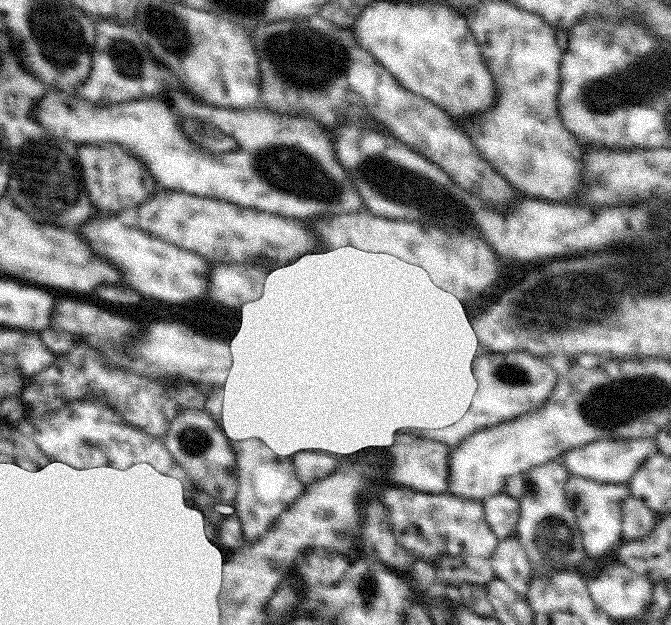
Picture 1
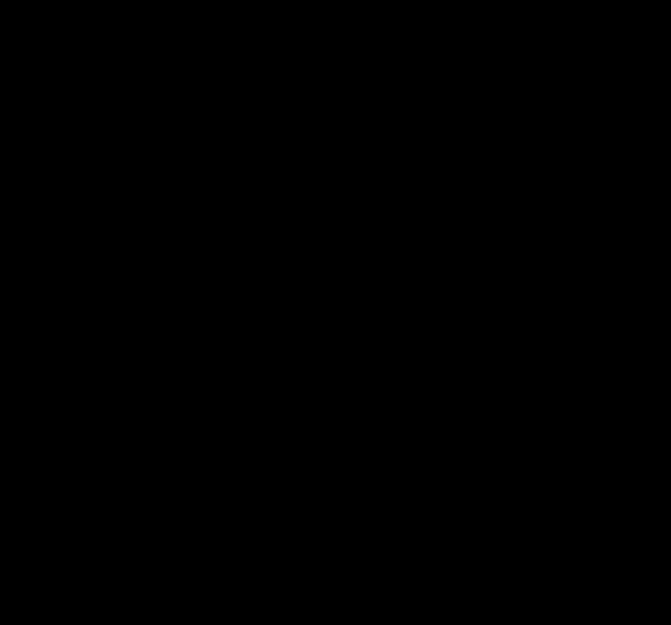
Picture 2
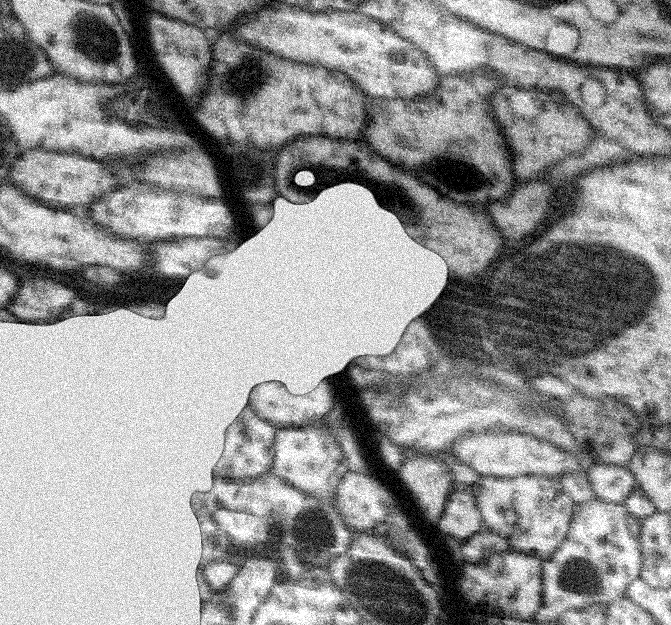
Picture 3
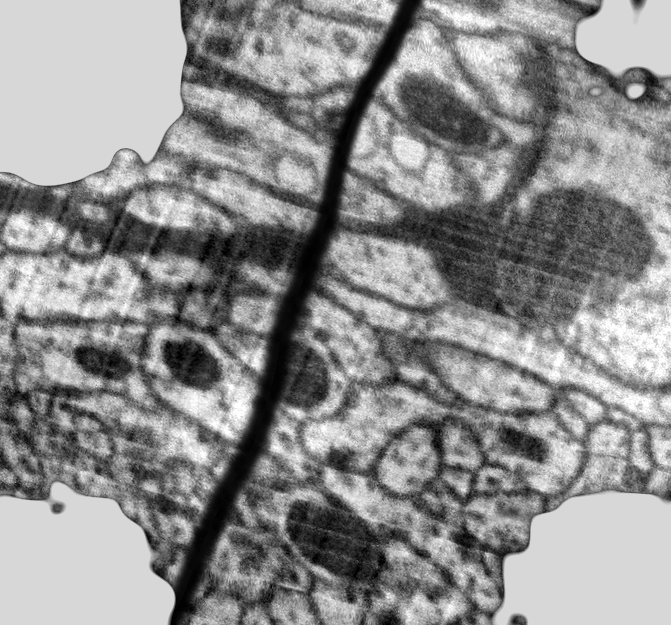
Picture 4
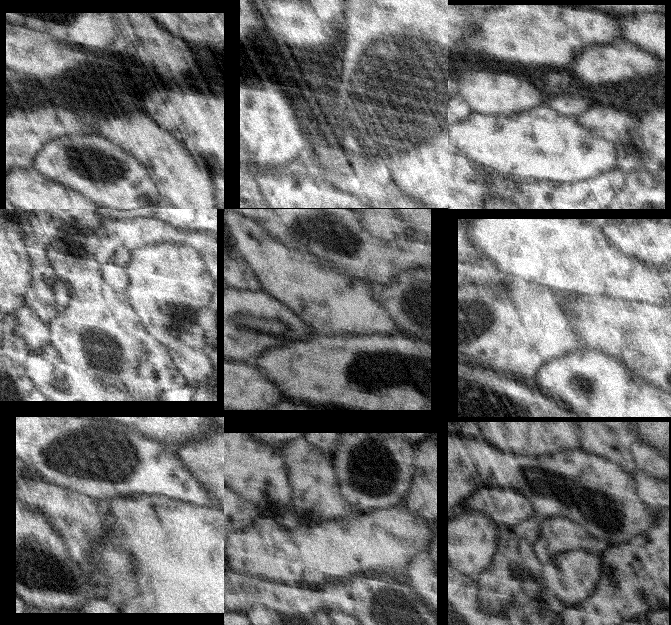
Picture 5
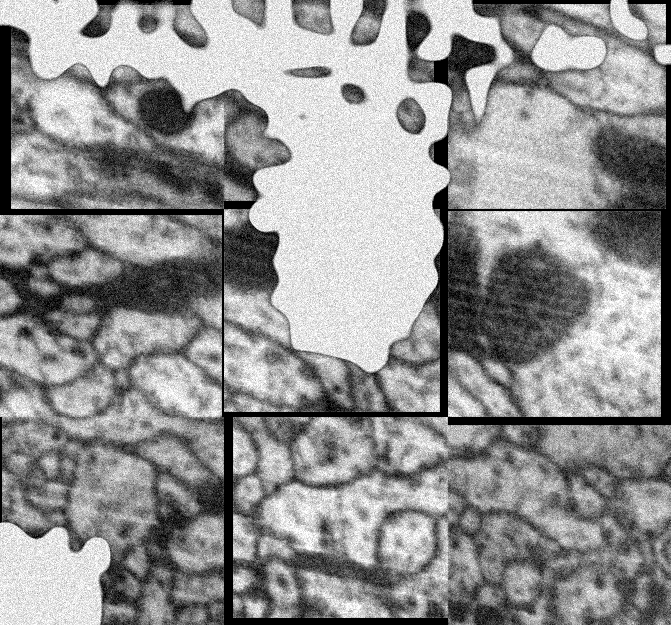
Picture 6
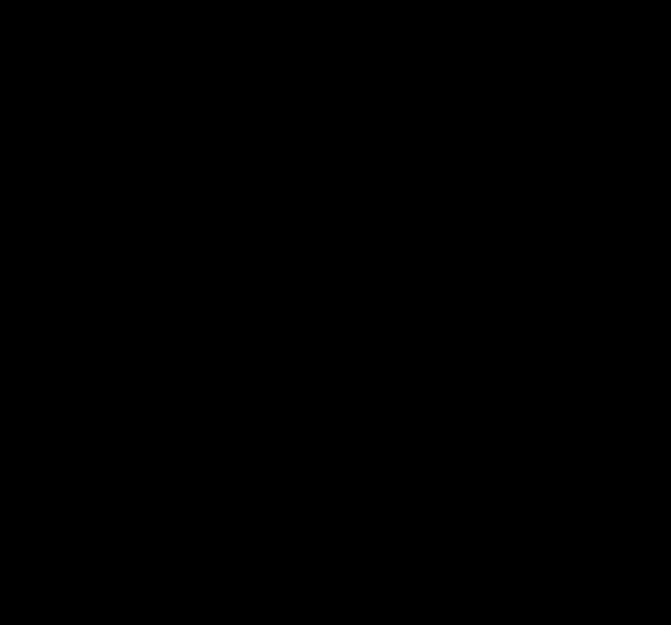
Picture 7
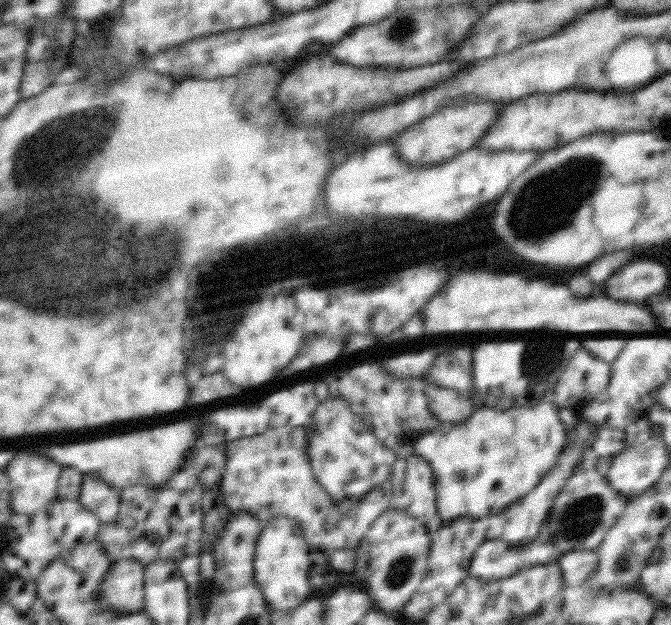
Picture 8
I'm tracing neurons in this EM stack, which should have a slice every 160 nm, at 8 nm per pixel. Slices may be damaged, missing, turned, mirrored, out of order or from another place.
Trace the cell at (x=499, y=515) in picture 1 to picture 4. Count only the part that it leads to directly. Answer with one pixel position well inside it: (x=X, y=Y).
(x=460, y=448)

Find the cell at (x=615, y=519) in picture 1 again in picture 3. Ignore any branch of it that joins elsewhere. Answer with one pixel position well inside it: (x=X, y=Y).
(x=534, y=513)

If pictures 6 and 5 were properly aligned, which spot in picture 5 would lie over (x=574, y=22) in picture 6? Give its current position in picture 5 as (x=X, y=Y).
(x=205, y=425)

